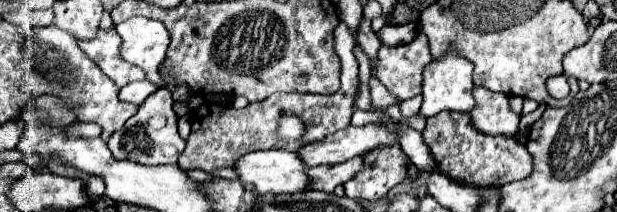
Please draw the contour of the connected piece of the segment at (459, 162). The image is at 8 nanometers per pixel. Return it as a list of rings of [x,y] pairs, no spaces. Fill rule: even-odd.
[[[441,111],[439,115],[429,117],[427,127],[423,131],[423,139],[427,141],[431,155],[443,169],[443,173],[459,181],[475,183],[479,187],[505,185],[511,181],[525,179],[531,173],[531,155],[527,153],[525,145],[517,143],[515,137],[491,137],[475,131],[469,123],[467,113]]]

